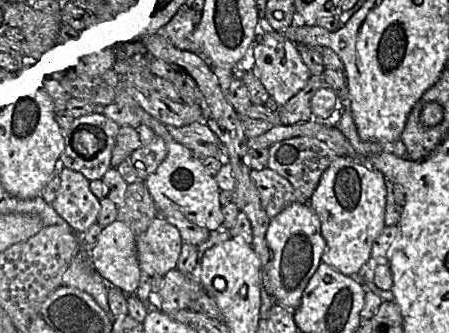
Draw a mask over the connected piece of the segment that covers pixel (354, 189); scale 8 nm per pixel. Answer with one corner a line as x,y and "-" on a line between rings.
338,156
324,171
308,204
320,219
321,233
325,240
322,263
355,278
371,258
372,244
385,228
384,176
368,165

